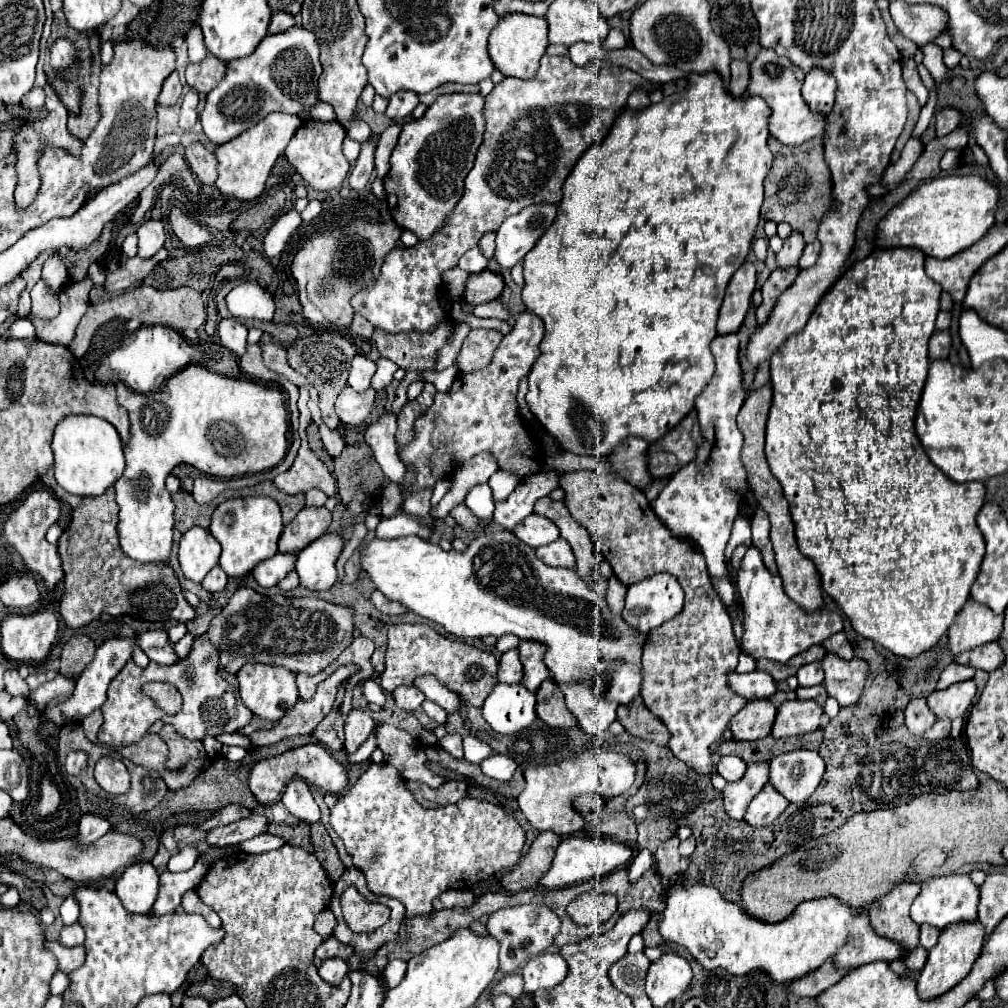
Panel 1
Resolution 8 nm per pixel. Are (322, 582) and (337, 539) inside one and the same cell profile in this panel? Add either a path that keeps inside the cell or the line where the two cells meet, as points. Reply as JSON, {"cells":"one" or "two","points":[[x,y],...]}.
{"cells":"one","points":[[325,561]]}

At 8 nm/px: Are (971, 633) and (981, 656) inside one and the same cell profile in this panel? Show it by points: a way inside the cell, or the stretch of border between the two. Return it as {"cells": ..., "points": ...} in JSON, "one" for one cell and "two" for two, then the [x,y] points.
{"cells":"two","points":[[954,656],[958,656],[960,655],[960,653],[969,651],[970,649],[981,647],[986,643],[993,643],[994,641],[997,641]]}

